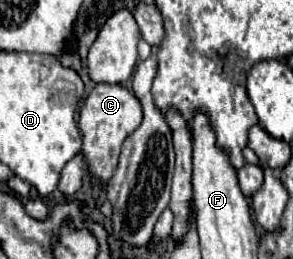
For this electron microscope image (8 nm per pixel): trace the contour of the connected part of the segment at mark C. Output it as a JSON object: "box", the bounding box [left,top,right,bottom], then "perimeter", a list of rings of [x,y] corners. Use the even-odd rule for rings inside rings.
{"box":[81,84,141,184],"perimeter":[[[97,84],[81,108],[81,134],[83,134],[83,154],[89,164],[89,172],[95,176],[95,184],[107,184],[117,168],[119,152],[123,140],[141,124],[141,104],[137,96],[125,84]]]}

